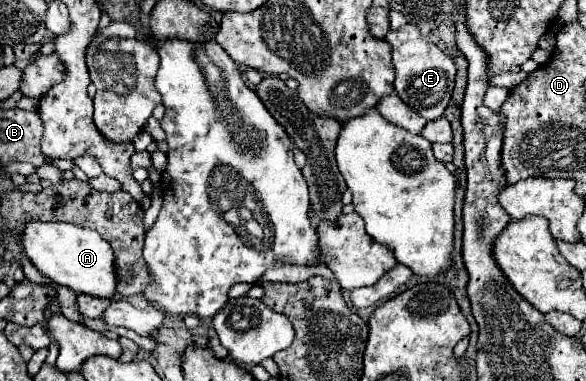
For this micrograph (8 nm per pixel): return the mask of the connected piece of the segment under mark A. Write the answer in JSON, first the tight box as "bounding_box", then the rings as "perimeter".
{"bounding_box":[23,222,117,300],"perimeter":[[[29,222],[23,232],[23,252],[35,268],[53,282],[71,288],[73,292],[101,296],[113,300],[117,292],[117,268],[113,248],[91,228],[79,228],[65,222]]]}

